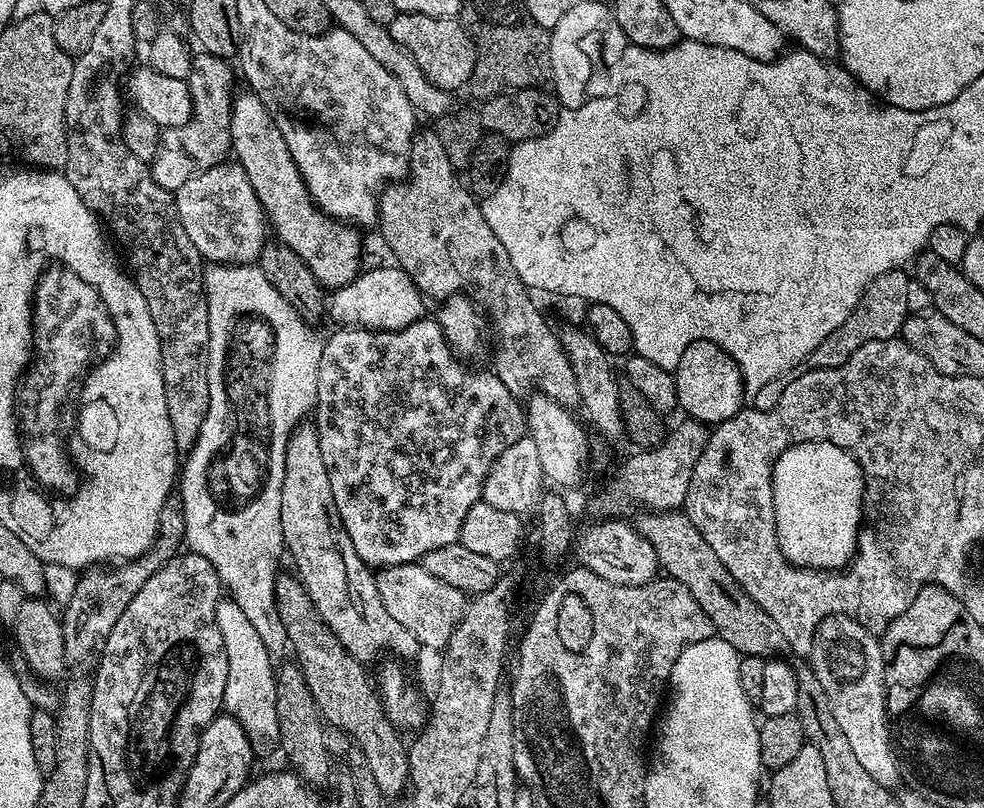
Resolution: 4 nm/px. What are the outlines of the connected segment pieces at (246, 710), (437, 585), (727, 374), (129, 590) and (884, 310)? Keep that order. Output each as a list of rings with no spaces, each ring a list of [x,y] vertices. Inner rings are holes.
[[[222,598],[216,604],[216,621],[228,659],[224,708],[227,715],[233,716],[246,730],[253,753],[257,757],[268,756],[280,746],[278,710],[274,706],[276,668],[272,655],[262,646],[262,638],[258,638],[258,630],[254,630],[246,613],[231,598]]]
[[[423,563],[396,564],[393,568],[379,569],[376,576],[378,594],[382,594],[382,602],[401,626],[406,626],[410,634],[425,649],[443,649],[448,639],[459,624],[461,615],[466,607],[465,593],[459,592],[454,586],[434,578]]]
[[[699,340],[686,346],[682,362],[674,369],[676,378],[676,403],[685,417],[715,426],[734,418],[745,407],[744,379],[740,367],[726,350],[714,342]]]
[[[156,529],[156,540],[147,552],[136,559],[117,563],[107,572],[107,567],[93,566],[77,579],[74,594],[70,594],[70,602],[63,605],[60,626],[65,648],[65,665],[84,664],[88,659],[97,655],[98,649],[110,634],[114,622],[130,606],[130,598],[142,590],[146,578],[154,574],[163,564],[172,560],[181,551],[185,543],[184,532],[161,532]],[[181,544],[181,548],[180,548]]]
[[[895,268],[886,274],[878,274],[878,278],[874,278],[874,282],[866,286],[850,318],[846,318],[846,322],[842,322],[842,326],[838,326],[838,330],[834,330],[830,338],[826,338],[810,353],[806,361],[807,367],[837,368],[846,363],[850,354],[854,354],[854,350],[866,346],[866,342],[897,339],[904,331],[904,319],[910,315],[906,306],[906,294],[910,291],[908,285],[910,276],[906,273],[904,268]]]

